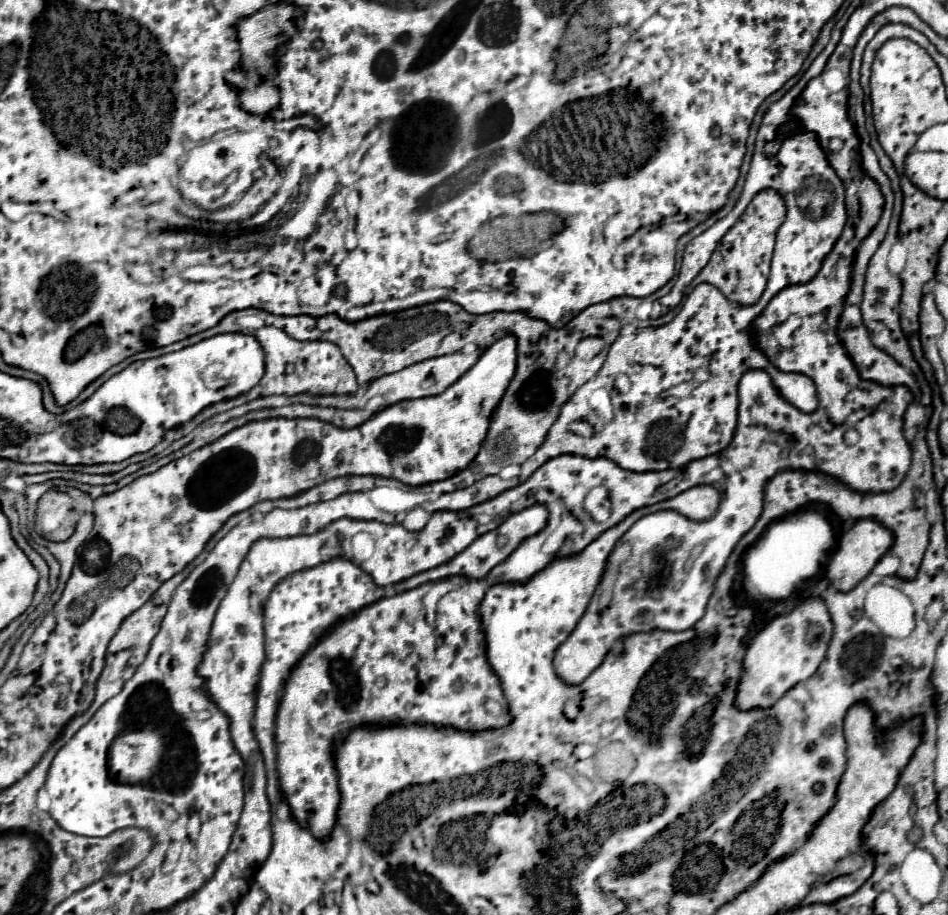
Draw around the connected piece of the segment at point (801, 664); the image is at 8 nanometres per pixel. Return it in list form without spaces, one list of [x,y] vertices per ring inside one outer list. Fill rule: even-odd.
[[[819,597],[805,599],[791,613],[775,617],[750,643],[743,661],[743,679],[735,703],[749,711],[751,707],[771,707],[793,685],[807,681],[825,659],[833,635],[831,615]]]

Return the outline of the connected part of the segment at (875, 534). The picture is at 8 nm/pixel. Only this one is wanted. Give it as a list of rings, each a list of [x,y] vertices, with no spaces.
[[[871,517],[859,519],[849,531],[845,531],[839,541],[839,547],[833,551],[833,559],[827,567],[827,577],[831,579],[831,585],[839,591],[849,591],[851,587],[855,587],[865,575],[869,575],[875,563],[891,548],[893,541],[893,533],[879,521]]]

